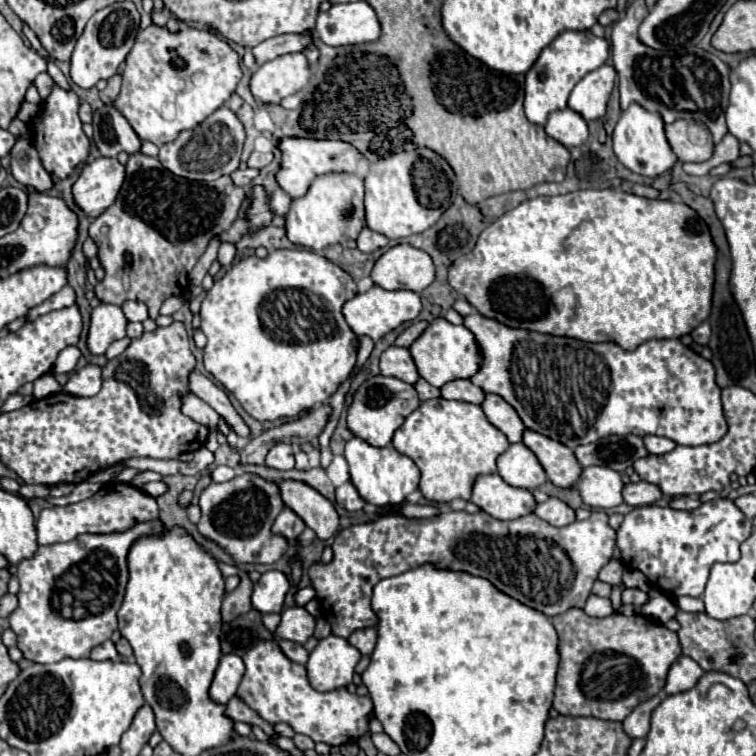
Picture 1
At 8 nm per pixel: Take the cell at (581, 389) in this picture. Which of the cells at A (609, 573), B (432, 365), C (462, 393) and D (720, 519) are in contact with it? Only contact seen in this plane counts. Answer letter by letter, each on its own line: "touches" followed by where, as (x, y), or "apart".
A: apart
B: touches (479, 348)
C: touches (478, 386)
D: apart

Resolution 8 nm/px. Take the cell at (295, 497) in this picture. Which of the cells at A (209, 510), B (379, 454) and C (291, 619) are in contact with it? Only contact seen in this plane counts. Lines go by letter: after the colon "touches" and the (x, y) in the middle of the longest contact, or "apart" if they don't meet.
A: touches (280, 494)
B: apart
C: apart

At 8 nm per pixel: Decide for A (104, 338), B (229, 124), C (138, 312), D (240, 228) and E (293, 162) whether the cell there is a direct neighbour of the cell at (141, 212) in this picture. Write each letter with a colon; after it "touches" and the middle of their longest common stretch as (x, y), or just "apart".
A: touches (110, 303)
B: touches (186, 177)
C: touches (139, 301)
D: touches (235, 220)
E: apart

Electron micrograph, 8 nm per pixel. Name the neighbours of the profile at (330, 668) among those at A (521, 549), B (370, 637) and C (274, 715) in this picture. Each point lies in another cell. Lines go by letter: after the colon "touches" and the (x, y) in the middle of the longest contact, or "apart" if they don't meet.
A: touches (340, 636)
B: touches (353, 646)
C: touches (316, 689)

